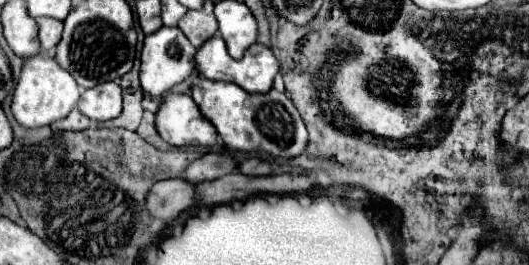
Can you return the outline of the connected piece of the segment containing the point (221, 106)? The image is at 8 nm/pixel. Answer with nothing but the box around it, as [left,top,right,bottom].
[191,79,309,159]

